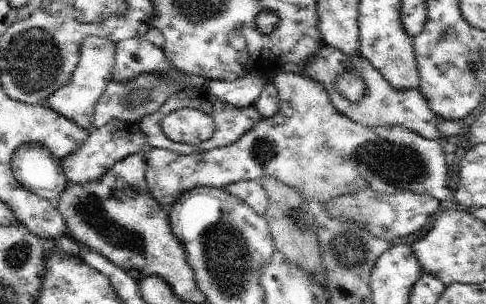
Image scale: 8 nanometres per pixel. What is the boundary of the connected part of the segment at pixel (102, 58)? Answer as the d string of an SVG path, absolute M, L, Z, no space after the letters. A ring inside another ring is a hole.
M99 35L85 37L85 41L81 43L81 49L78 49L78 63L73 75L65 85L59 87L55 93L51 93L47 99L43 99L39 105L57 111L59 115L64 115L69 121L77 123L81 129L89 133L93 132L95 104L113 80L115 52L116 44L110 39Z

